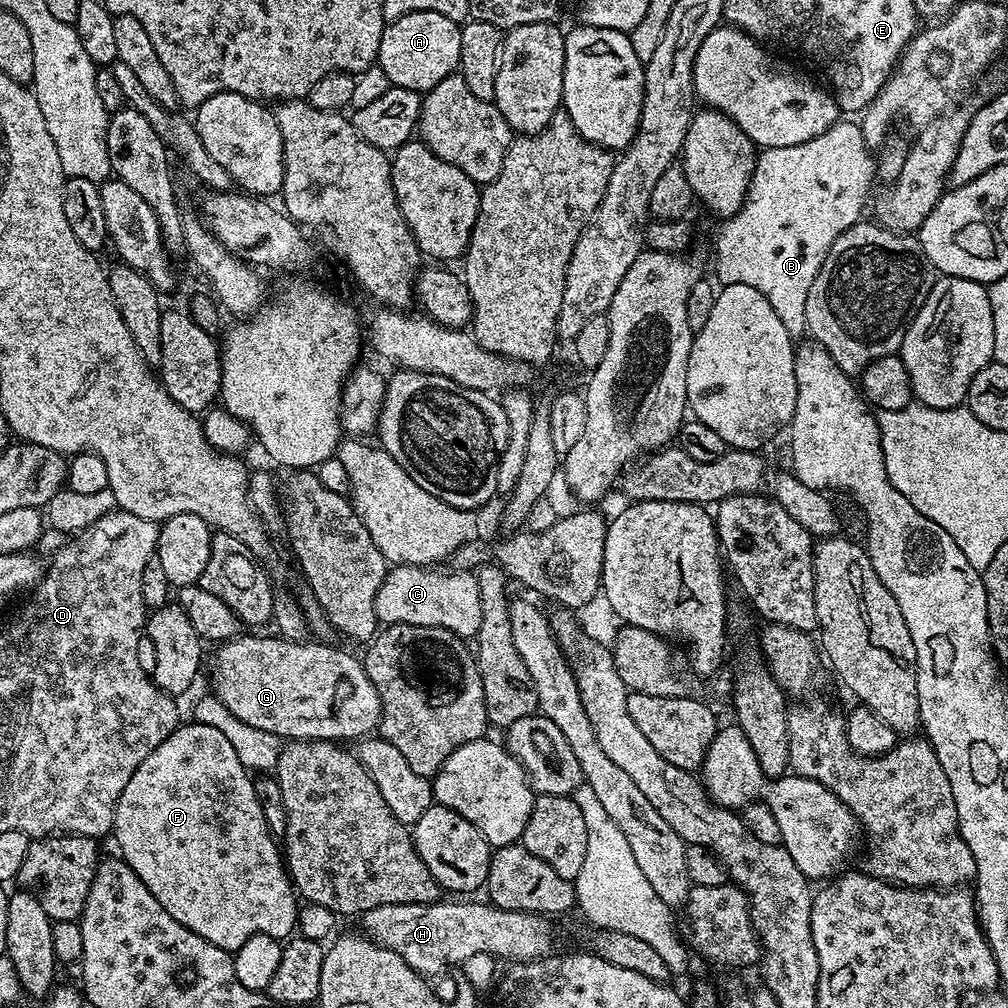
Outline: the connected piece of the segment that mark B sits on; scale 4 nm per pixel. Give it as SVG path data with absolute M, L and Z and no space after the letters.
M848 118L836 121L830 130L796 146L766 148L757 155L752 181L738 214L727 217L716 236L716 276L721 285L754 286L774 306L782 326L793 338L806 332L806 294L822 270L822 262L836 239L861 219L864 198L872 184L873 153L864 141L859 123Z

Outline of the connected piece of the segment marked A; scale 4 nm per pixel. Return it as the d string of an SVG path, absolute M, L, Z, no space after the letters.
M411 12L397 20L387 21L382 30L376 64L386 70L393 88L405 88L421 94L430 91L442 78L459 69L462 54L461 25L437 12Z

